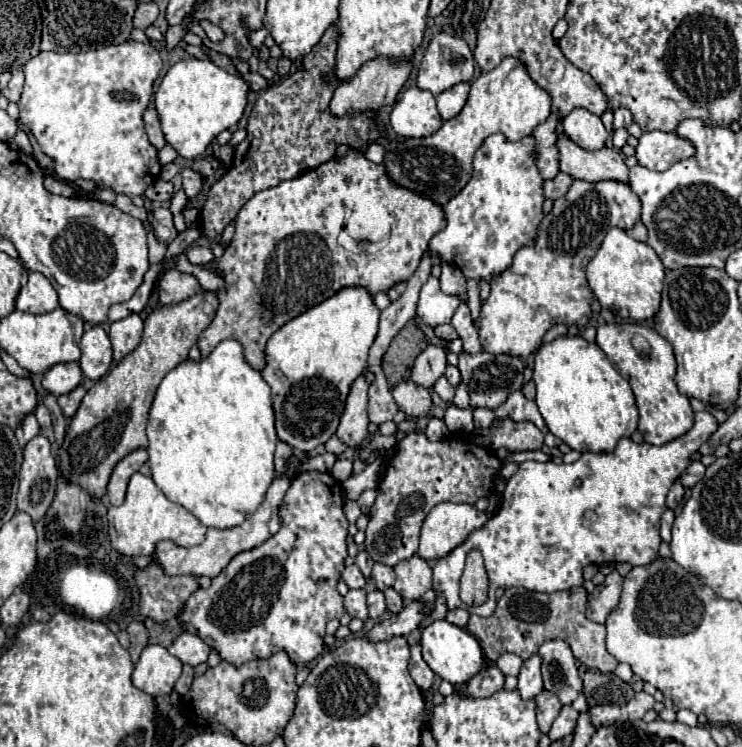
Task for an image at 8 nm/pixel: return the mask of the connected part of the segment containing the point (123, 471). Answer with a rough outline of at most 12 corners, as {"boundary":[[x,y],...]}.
{"boundary":[[147,450],[125,456],[113,470],[107,500],[123,504],[129,478],[147,462]]}

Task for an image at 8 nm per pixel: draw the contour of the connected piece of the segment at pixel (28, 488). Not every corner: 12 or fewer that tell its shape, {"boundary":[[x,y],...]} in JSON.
{"boundary":[[39,434],[25,446],[17,510],[39,522],[59,474]]}

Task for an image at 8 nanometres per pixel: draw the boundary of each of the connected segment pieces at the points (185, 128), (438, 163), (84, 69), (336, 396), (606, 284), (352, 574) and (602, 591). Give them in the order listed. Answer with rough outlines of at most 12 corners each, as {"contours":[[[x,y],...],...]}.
{"contours":[[[209,60],[177,62],[155,92],[167,144],[201,156],[239,122],[249,86]],[[515,58],[473,84],[429,138],[385,152],[389,178],[445,206],[491,134],[517,142],[551,112]],[[151,44],[31,58],[19,120],[97,200],[159,178]],[[365,288],[287,322],[265,346],[279,440],[337,430],[379,310]],[[613,228],[587,280],[605,310],[643,322],[659,310],[665,266]],[[355,564],[345,566],[341,576],[349,588],[365,588],[365,578]],[[615,570],[589,594],[587,618],[605,624],[619,604],[623,578]]]}

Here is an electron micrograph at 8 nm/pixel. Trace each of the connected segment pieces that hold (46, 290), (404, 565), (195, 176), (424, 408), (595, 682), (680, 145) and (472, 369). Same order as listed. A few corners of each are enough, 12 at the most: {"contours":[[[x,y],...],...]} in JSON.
{"contours":[[[29,272],[17,310],[39,314],[59,308],[47,276]],[[421,556],[395,566],[393,588],[407,600],[431,590],[431,568]],[[191,168],[179,169],[187,198],[193,200],[203,188],[203,176]],[[411,380],[393,388],[393,398],[407,416],[427,416],[429,390]],[[579,666],[589,706],[625,704],[635,692],[617,678]],[[645,132],[635,150],[639,164],[663,172],[695,154],[675,132]],[[459,352],[469,406],[499,408],[523,386],[521,358]]]}

